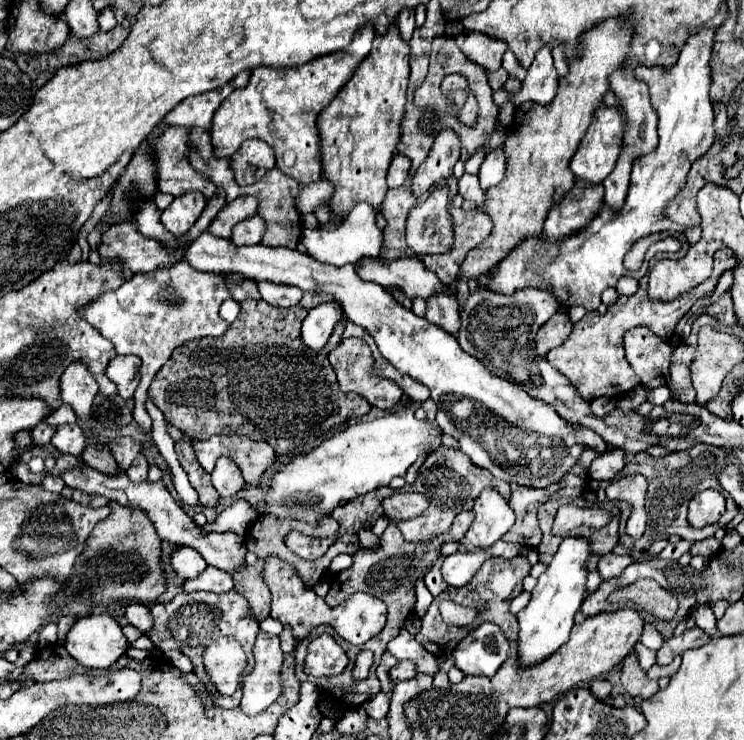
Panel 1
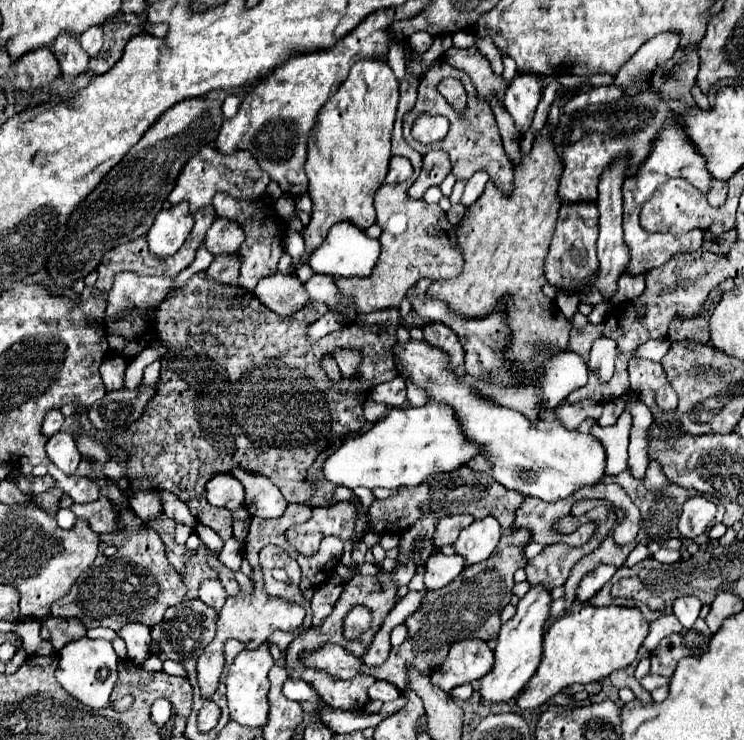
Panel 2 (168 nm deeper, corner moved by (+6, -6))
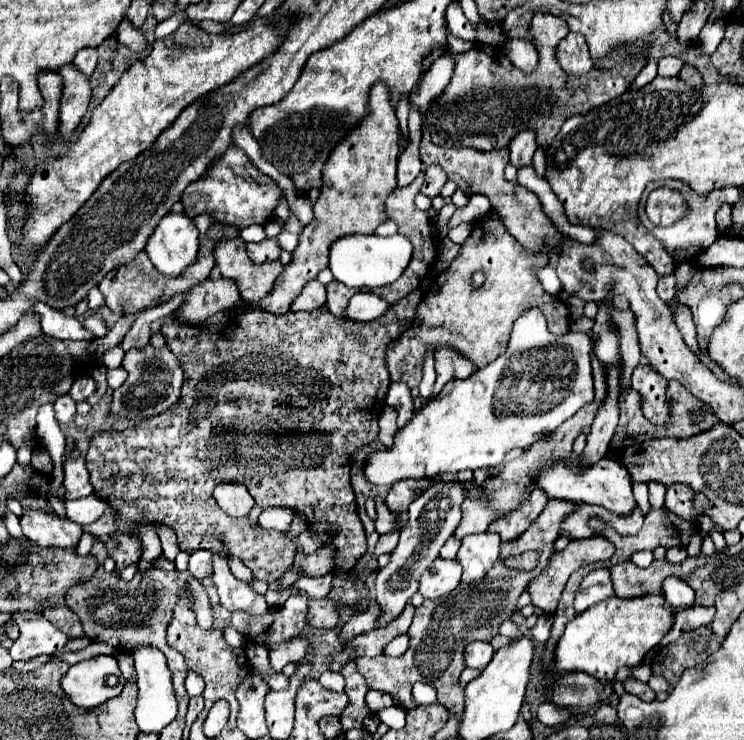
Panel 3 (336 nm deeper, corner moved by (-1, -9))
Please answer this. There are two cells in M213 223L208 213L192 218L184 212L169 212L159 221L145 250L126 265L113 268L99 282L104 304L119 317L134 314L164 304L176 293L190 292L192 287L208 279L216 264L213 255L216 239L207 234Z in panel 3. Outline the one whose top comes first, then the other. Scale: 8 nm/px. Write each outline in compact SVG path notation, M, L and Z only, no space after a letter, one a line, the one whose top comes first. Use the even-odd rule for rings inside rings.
M169 212L159 221L144 251L159 272L176 276L195 261L199 247L193 218L184 212Z
M208 213L197 215L197 217L193 218L193 221L199 231L200 247L195 261L187 266L181 274L176 276L163 275L154 267L147 252L143 250L129 263L113 268L112 271L109 271L109 273L103 277L98 287L105 298L104 304L106 304L113 313L120 317L121 315L134 314L138 311L141 312L150 307L153 308L158 304L164 304L171 297L174 297L176 293L190 292L192 287L197 286L198 283L209 278L209 274L211 274L211 270L216 264L213 255L216 239L210 238L207 232L215 221L212 217L208 216Z

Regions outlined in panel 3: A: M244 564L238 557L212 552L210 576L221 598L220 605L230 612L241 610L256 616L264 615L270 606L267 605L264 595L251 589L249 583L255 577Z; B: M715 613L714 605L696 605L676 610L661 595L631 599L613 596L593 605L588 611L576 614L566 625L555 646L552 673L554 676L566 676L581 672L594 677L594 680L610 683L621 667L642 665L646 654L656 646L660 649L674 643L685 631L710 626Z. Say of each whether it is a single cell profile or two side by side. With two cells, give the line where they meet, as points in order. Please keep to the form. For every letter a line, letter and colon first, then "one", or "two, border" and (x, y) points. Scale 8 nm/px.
A: two, border (228, 556), (226, 562), (229, 569), (240, 580), (248, 584)
B: two, border (676, 610), (672, 615), (670, 627), (657, 646)

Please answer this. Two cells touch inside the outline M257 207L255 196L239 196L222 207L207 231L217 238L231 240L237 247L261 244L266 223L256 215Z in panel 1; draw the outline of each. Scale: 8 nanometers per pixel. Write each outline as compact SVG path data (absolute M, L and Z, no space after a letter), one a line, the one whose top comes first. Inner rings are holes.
M239 196L239 198L233 199L233 202L229 202L222 207L216 218L210 223L207 231L217 238L229 239L236 224L255 216L257 207L255 196Z
M255 215L247 220L242 220L233 228L232 235L229 238L237 247L244 245L261 244L263 234L266 230L266 223L262 217Z

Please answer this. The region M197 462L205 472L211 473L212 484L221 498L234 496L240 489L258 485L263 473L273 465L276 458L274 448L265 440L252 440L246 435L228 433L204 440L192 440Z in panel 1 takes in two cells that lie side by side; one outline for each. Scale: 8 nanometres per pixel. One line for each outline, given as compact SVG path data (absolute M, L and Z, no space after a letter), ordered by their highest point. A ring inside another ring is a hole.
M235 433L192 440L192 448L197 462L207 473L212 473L220 457L227 456L240 467L247 486L258 485L263 473L273 465L277 456L274 448L265 440L252 440Z
M222 456L216 461L211 475L214 489L221 498L234 496L240 489L246 487L240 467L227 456Z

